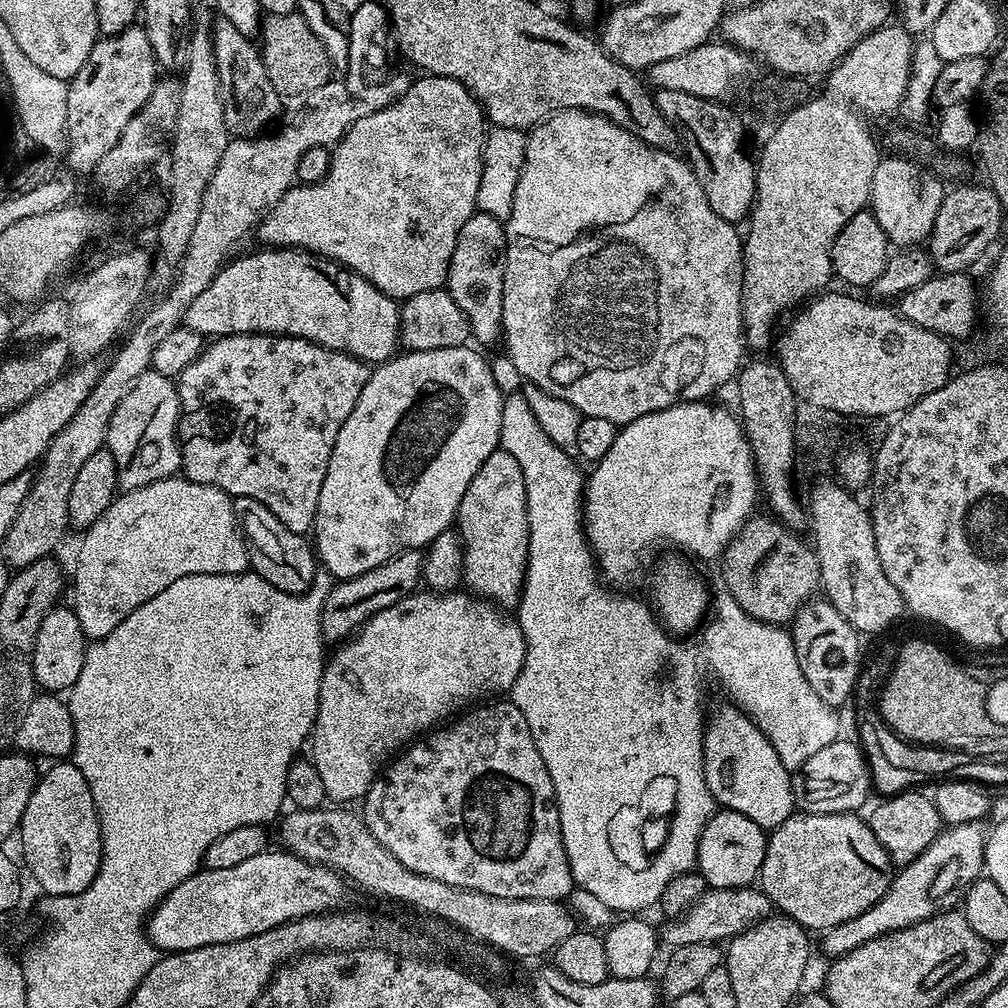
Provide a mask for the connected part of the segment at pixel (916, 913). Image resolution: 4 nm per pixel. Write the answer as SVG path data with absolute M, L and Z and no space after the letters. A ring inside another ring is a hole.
M976 821L955 824L943 829L914 862L897 871L887 894L870 910L864 911L858 918L852 918L827 929L821 935L823 936L821 950L833 960L882 934L909 928L918 921L936 916L939 912L955 909L963 901L969 886L984 872L986 839L984 826L983 823Z

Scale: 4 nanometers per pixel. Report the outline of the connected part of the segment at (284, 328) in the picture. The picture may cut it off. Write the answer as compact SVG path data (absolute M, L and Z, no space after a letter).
M268 246L263 250L265 252L252 252L249 256L237 255L229 259L212 279L210 286L206 286L206 290L202 290L202 294L198 294L190 306L186 306L183 327L196 331L203 338L241 336L244 332L297 336L324 348L333 348L336 352L347 352L372 366L397 355L401 312L324 312L328 294L334 296L334 286L328 282L326 274L320 274L314 266L316 262L322 262L322 256L315 256L313 252L305 252L302 248Z

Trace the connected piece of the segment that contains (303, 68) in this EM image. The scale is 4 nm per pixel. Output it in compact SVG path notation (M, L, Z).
M299 11L265 15L258 33L258 47L266 74L270 74L270 83L281 98L310 94L310 90L318 90L318 86L326 86L326 82L333 79L330 54Z

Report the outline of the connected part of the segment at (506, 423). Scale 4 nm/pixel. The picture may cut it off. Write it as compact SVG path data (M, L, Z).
M514 390L512 393L509 391L504 397L500 448L514 458L518 458L518 466L522 466L522 482L526 482L526 518L530 530L528 565L524 575L524 589L520 592L518 605L520 629L526 642L526 658L522 662L522 670L512 687L510 699L514 706L518 706L518 710L522 710L522 718L526 718L526 726L530 726L534 746L538 746L538 754L542 754L542 762L546 762L546 770L550 770L550 782L554 782L562 842L566 850L566 858L570 862L573 885L594 894L599 901L612 908L613 913L640 914L643 913L640 912L643 908L661 903L666 886L670 886L674 878L696 868L700 835L707 826L708 820L711 819L712 813L718 808L704 777L706 712L704 716L704 692L700 689L700 676L696 673L696 668L700 672L709 668L724 683L724 688L728 691L729 698L732 699L729 701L735 707L742 709L756 723L758 730L766 734L770 746L778 750L778 758L782 758L782 766L786 766L789 770L799 770L818 750L838 739L841 732L840 724L836 721L837 713L829 704L822 702L822 698L814 694L810 682L806 682L806 674L802 674L802 666L798 666L798 654L794 654L791 631L784 626L763 624L760 620L750 618L750 614L746 614L746 610L742 610L742 606L738 606L738 602L734 602L732 596L721 594L717 600L715 597L710 608L710 615L702 630L697 631L691 638L684 639L669 634L649 605L647 608L642 601L631 600L628 594L621 594L605 583L598 571L592 549L588 547L588 539L584 537L582 505L586 483L585 473L583 471L580 473L579 466L581 465L574 459L573 453L562 450L550 440L520 390Z

